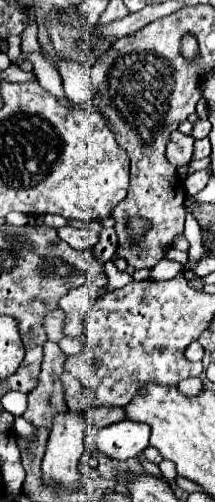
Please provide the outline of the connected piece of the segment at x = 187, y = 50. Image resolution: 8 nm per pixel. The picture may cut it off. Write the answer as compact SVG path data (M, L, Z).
M186 33L186 35L182 37L180 51L182 51L182 55L184 55L188 61L198 59L198 41L196 41L196 37L194 37L192 33Z

